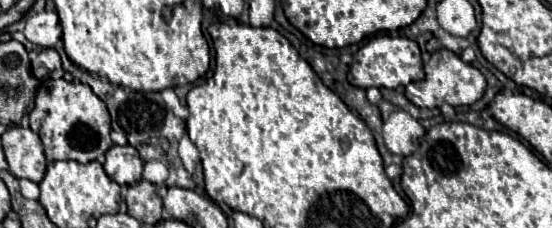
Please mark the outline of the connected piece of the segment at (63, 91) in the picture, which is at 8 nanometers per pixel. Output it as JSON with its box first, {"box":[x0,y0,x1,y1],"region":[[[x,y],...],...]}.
{"box":[28,80,112,162],"region":[[[44,80],[36,92],[34,108],[28,114],[30,128],[40,136],[46,158],[54,160],[76,160],[92,162],[104,160],[104,154],[112,146],[110,140],[110,114],[106,104],[92,92],[88,84],[60,80]]]}

